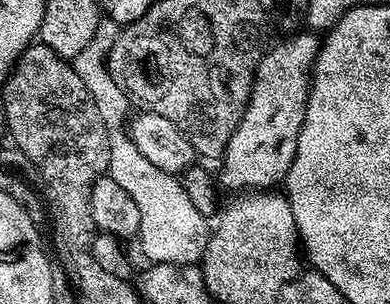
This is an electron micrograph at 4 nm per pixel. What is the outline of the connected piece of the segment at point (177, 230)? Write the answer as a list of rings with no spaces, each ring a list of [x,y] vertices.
[[[99,19],[92,42],[72,61],[76,74],[80,74],[84,86],[92,94],[107,129],[114,130],[110,132],[108,174],[116,182],[120,182],[120,186],[124,186],[128,194],[132,194],[132,202],[136,202],[140,209],[142,221],[137,239],[142,240],[142,252],[147,256],[146,260],[156,264],[197,265],[203,259],[212,235],[211,225],[206,225],[209,224],[207,217],[202,216],[200,210],[196,210],[196,206],[192,206],[192,201],[184,191],[183,181],[178,176],[169,176],[164,170],[152,166],[152,162],[148,162],[148,158],[144,158],[144,154],[136,150],[136,146],[125,131],[116,132],[114,129],[121,124],[123,127],[128,116],[127,96],[114,84],[106,68],[106,56],[110,53],[110,47],[114,45],[119,31],[120,25],[114,20]]]

